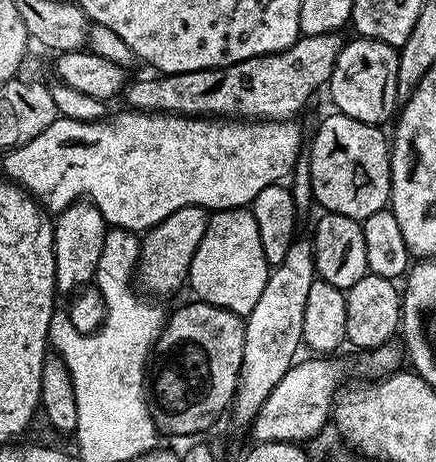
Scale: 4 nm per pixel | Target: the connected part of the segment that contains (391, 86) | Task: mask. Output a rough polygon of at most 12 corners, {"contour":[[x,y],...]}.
{"contour":[[353,37],[327,92],[340,114],[385,125],[398,48]]}

